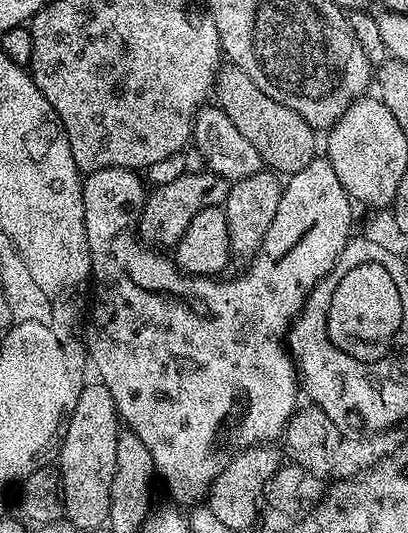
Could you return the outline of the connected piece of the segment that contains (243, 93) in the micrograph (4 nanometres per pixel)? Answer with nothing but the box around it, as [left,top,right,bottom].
[214,65,317,177]

